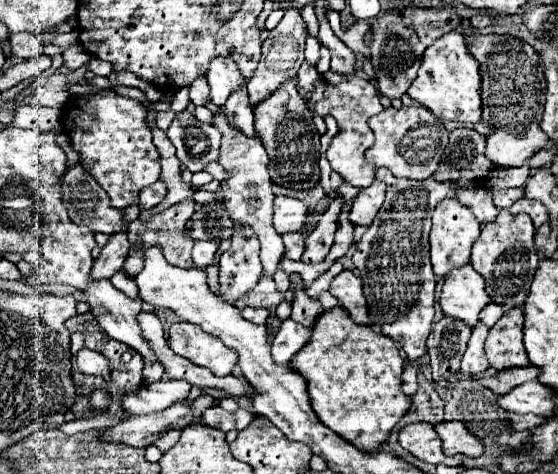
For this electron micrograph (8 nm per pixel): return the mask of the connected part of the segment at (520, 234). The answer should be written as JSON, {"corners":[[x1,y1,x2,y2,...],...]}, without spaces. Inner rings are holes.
{"corners":[[506,209,500,211,490,227,482,229,482,235,472,247,472,267,486,279,486,291,494,303,500,303,504,309,518,307,526,301,534,273,538,269,538,251,534,247,534,225,528,215,512,217]]}

